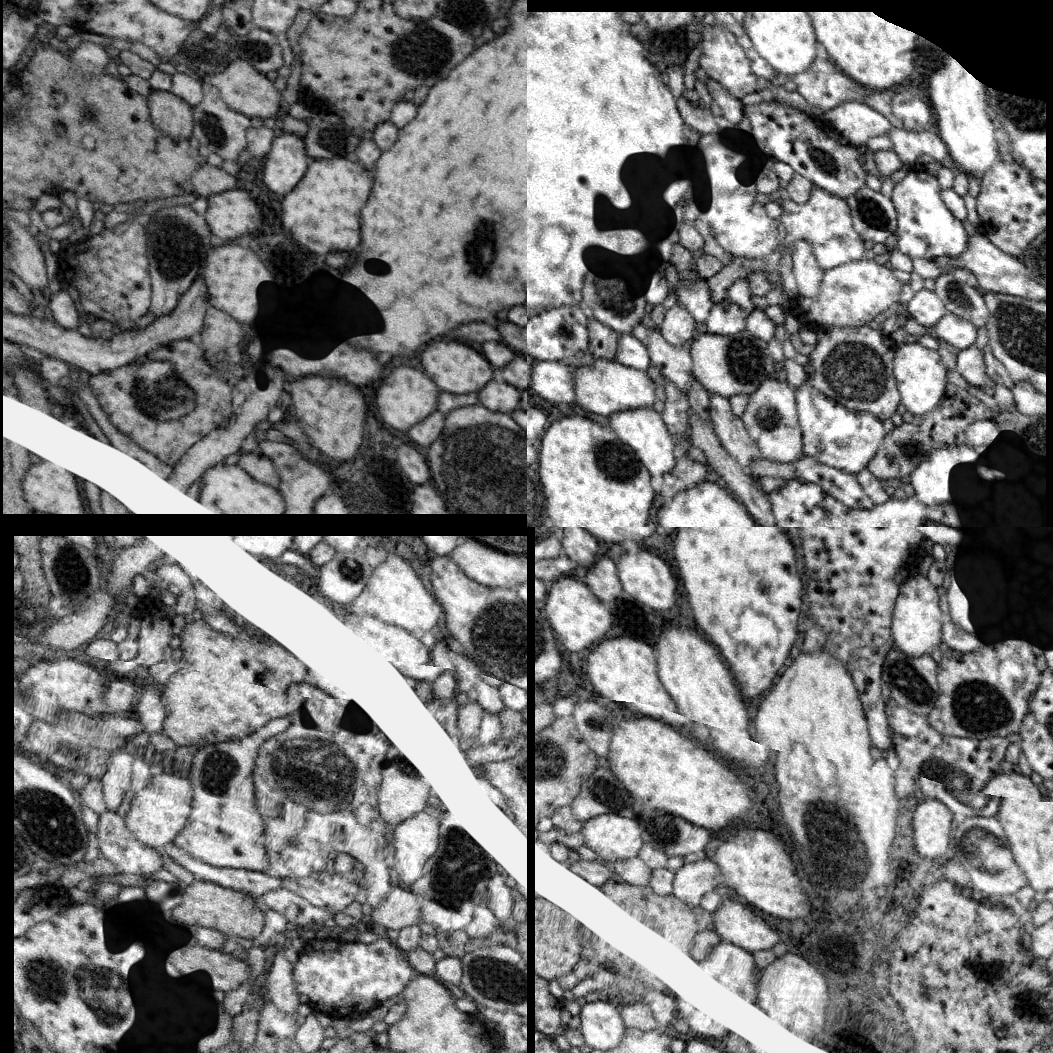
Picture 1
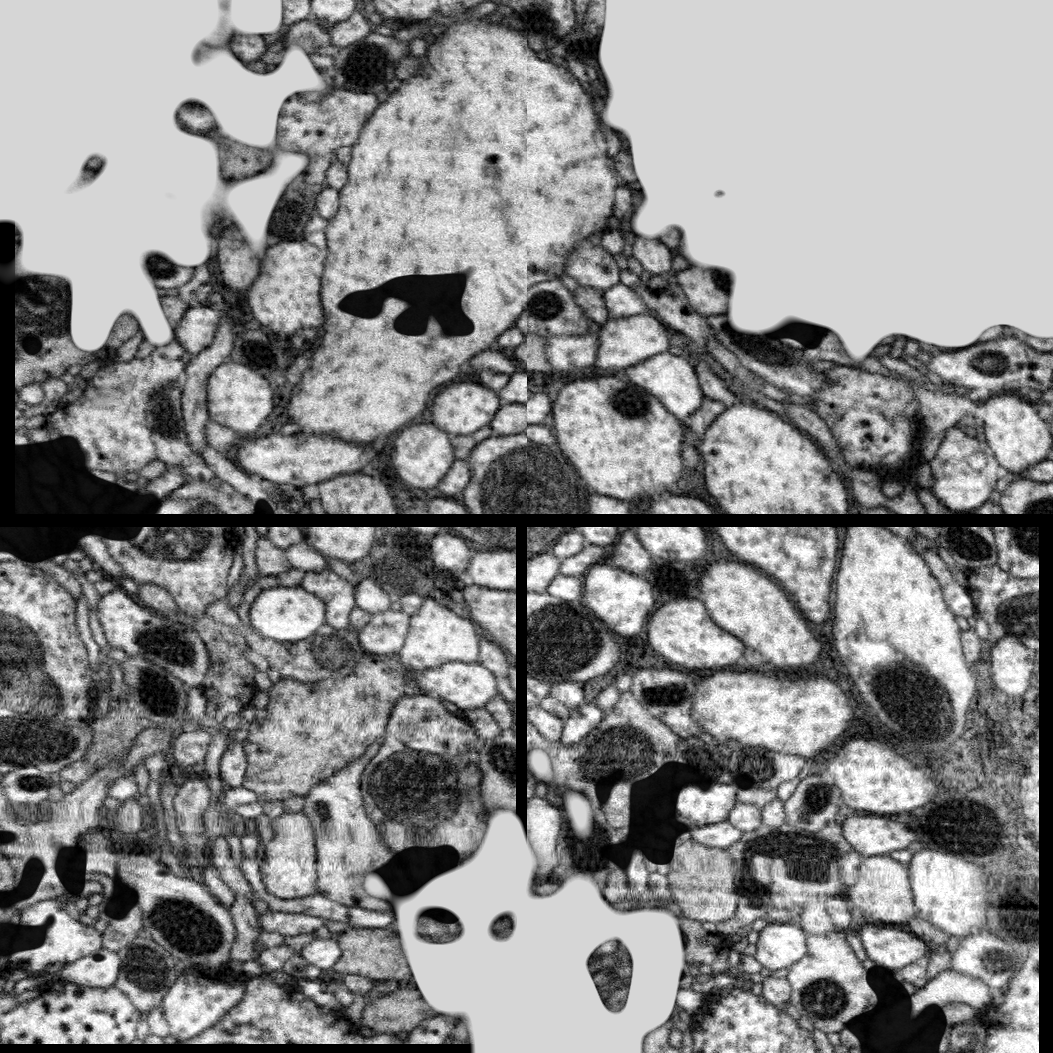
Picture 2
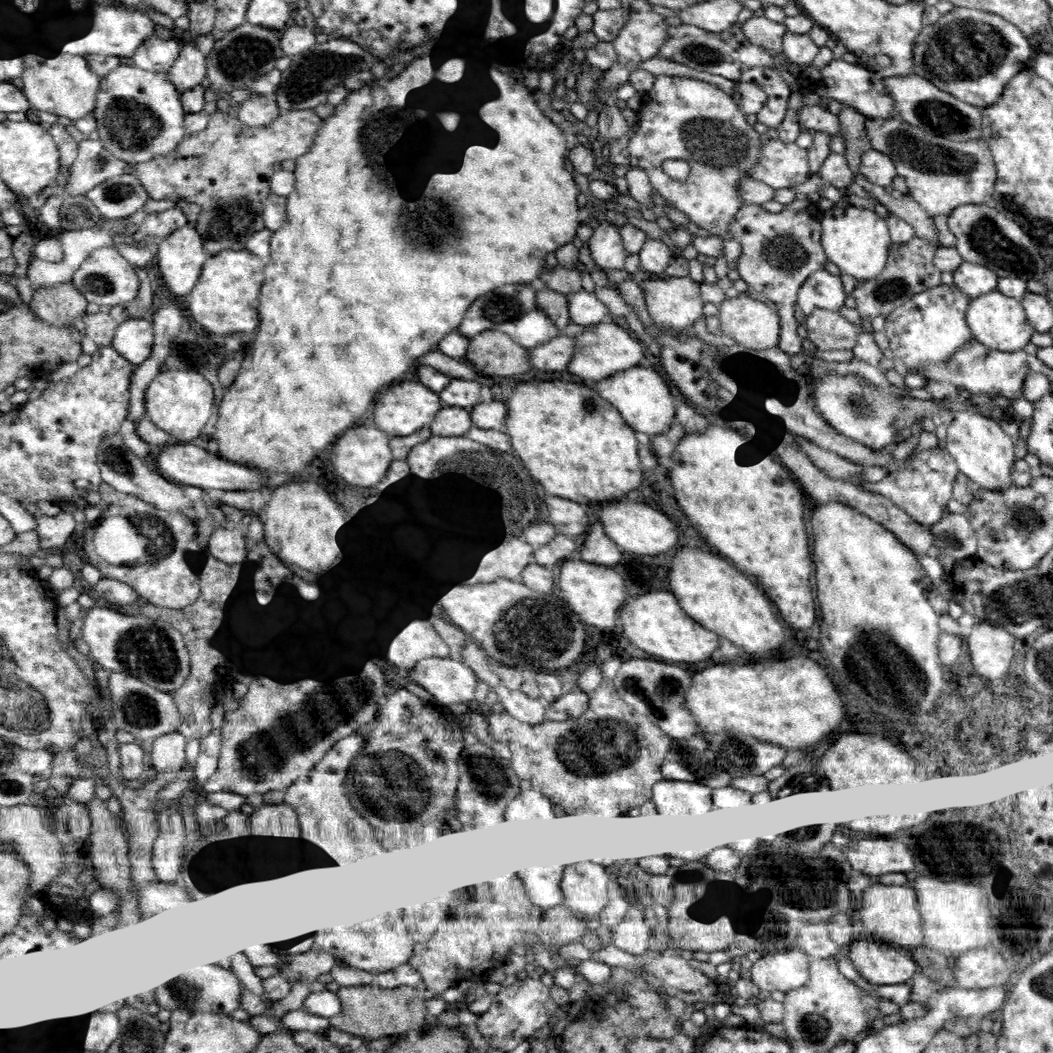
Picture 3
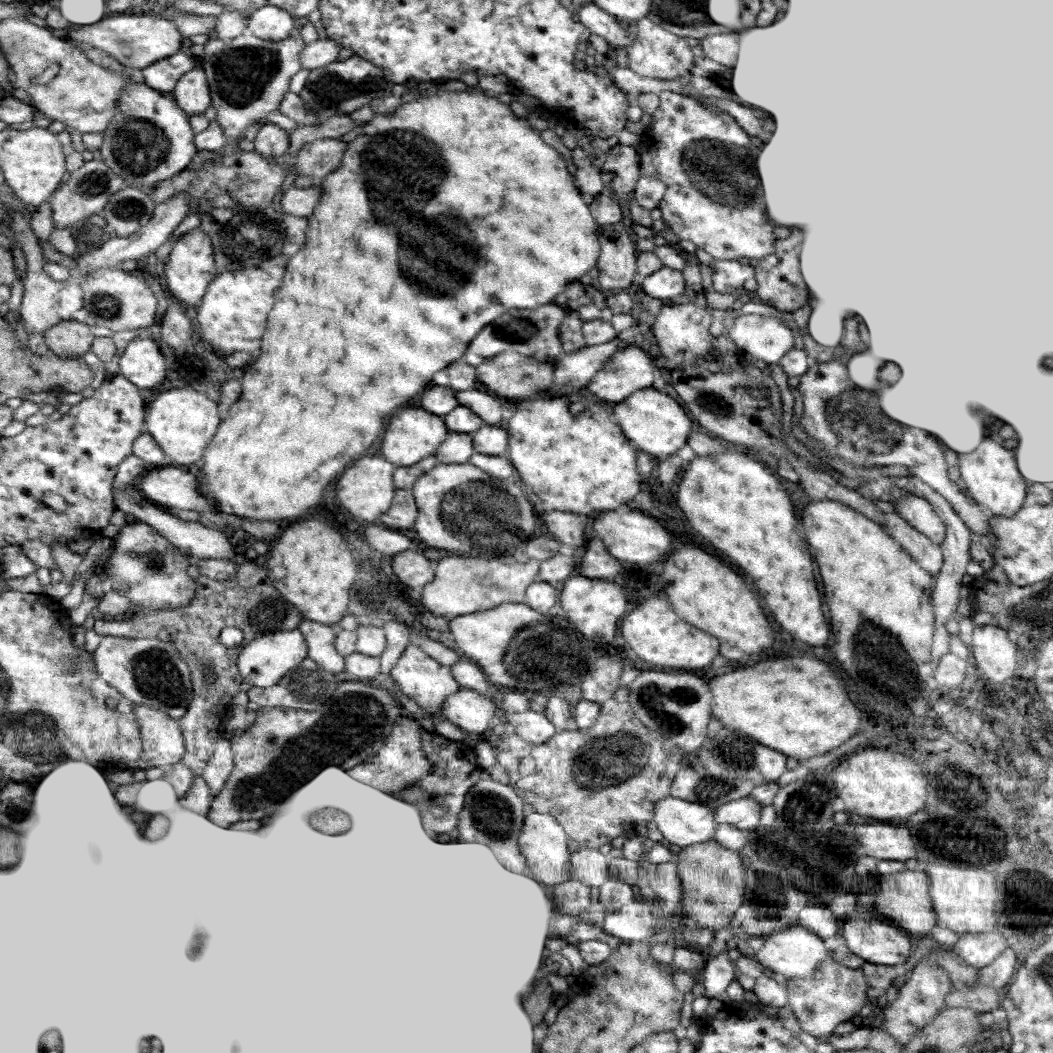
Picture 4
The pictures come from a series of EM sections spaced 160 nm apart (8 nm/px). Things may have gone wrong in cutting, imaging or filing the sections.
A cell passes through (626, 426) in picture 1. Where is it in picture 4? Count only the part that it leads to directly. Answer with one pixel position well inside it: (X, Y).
(657, 424)

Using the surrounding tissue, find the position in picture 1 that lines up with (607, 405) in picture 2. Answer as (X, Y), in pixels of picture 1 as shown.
(592, 449)

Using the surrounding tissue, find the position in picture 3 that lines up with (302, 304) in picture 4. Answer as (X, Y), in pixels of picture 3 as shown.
(297, 279)

